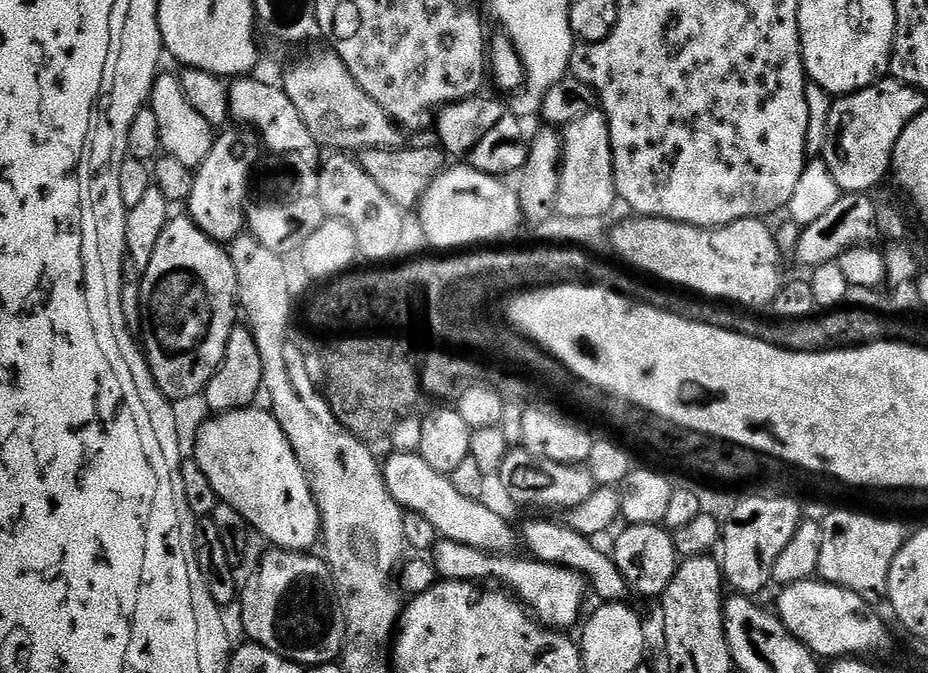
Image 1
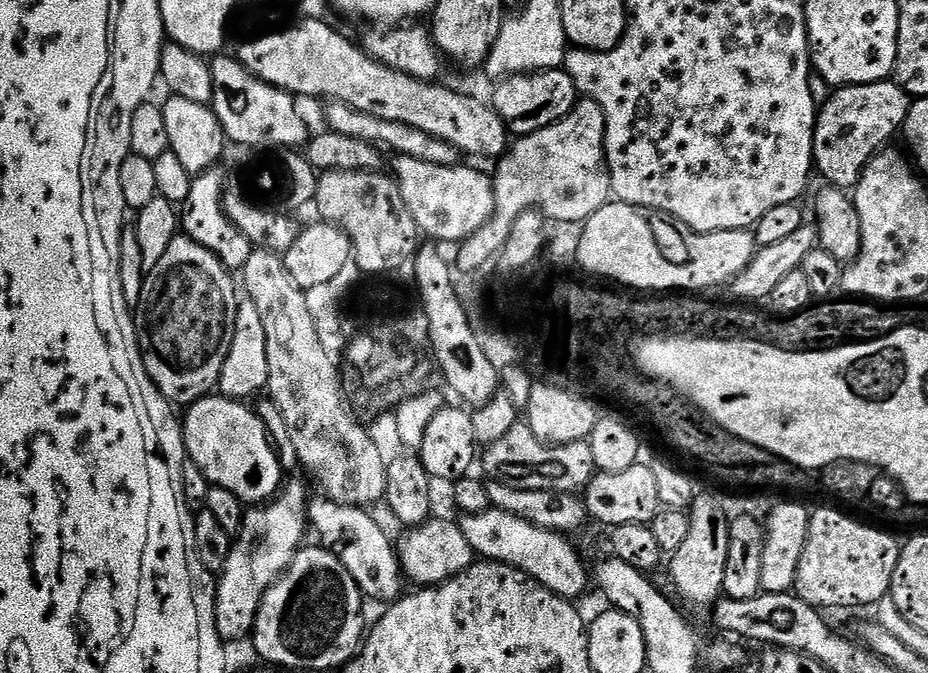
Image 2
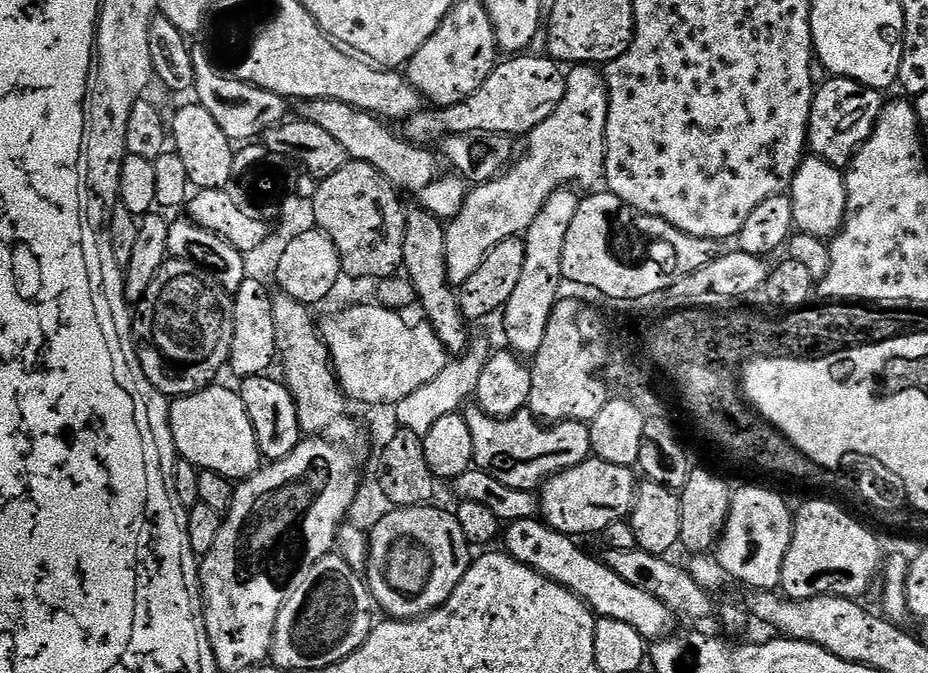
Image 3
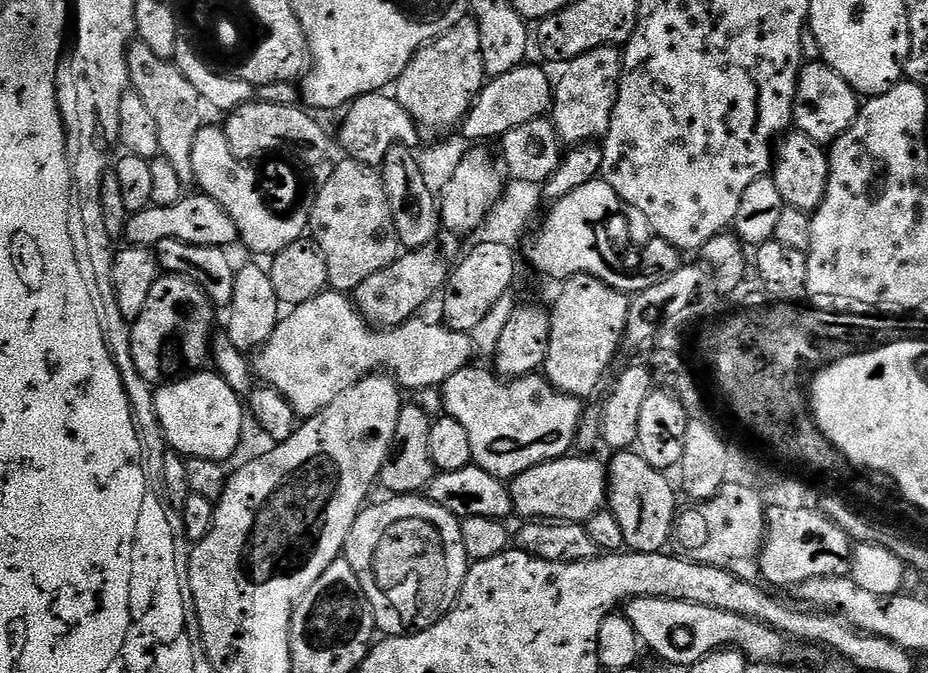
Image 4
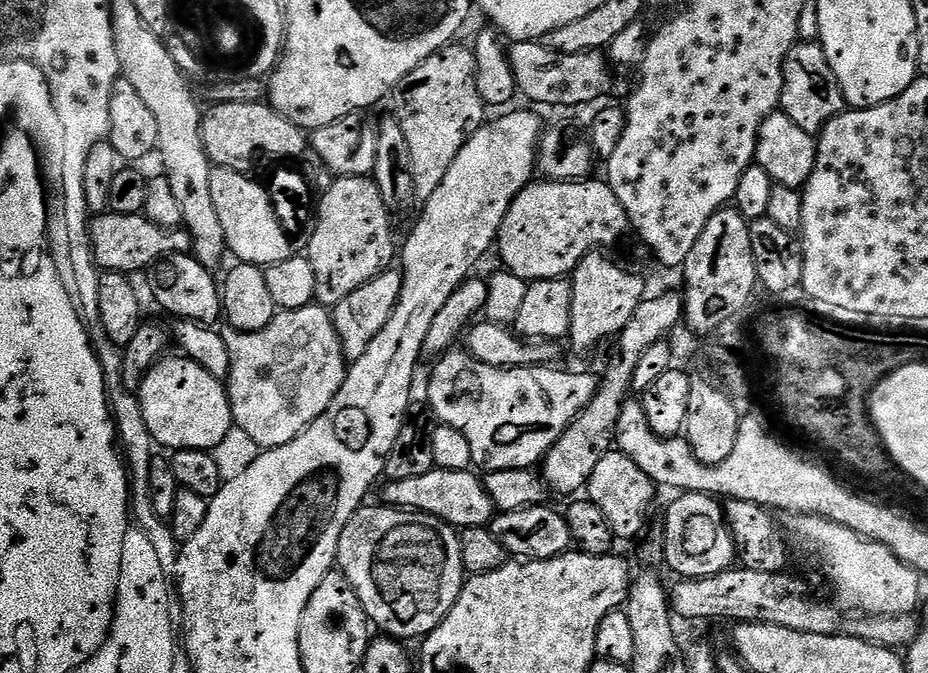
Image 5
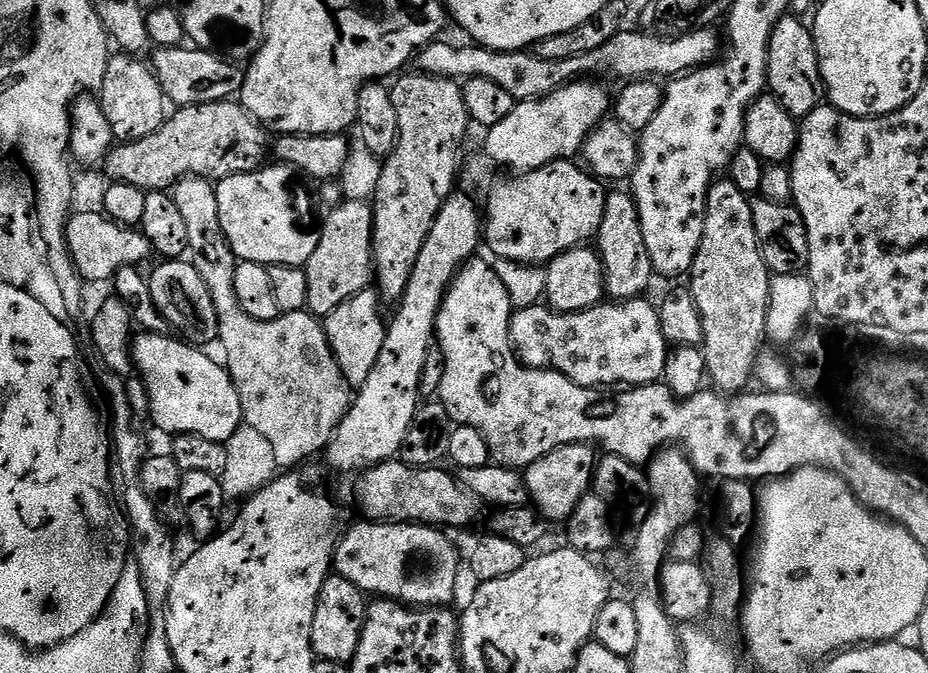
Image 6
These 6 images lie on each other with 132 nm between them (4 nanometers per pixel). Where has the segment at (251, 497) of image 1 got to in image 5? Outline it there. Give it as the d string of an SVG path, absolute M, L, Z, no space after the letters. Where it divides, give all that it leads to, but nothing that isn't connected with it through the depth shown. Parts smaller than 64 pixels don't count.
M180 354L175 355L157 360L156 365L144 375L138 389L142 416L153 441L159 447L161 444L168 448L164 450L213 450L234 427L232 407L225 385L202 370L202 366L198 366L193 360Z

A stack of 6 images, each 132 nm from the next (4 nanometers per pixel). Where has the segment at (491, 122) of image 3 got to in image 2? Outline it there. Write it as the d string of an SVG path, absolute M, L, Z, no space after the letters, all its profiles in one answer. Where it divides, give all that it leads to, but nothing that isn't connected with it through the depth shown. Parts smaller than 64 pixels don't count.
M563 67L545 72L525 72L523 76L505 76L495 87L496 93L490 97L490 103L508 127L509 133L516 138L529 136L565 120L578 103L574 78L570 78Z

